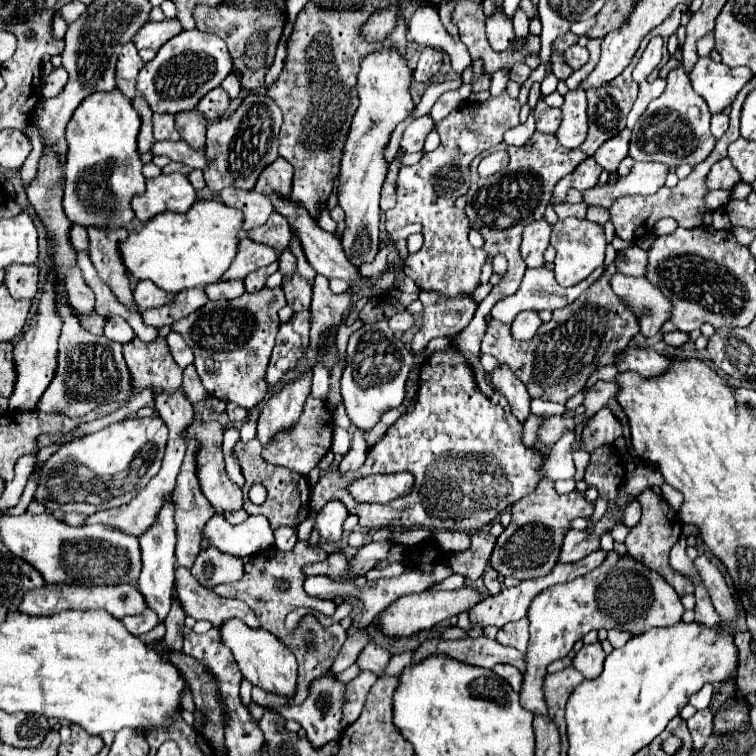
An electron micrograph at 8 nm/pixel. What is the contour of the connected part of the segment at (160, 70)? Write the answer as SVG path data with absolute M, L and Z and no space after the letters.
M198 29L182 31L178 37L166 41L156 57L148 61L136 79L136 91L144 97L156 113L180 113L194 109L198 101L212 89L216 89L232 71L232 57L220 37Z

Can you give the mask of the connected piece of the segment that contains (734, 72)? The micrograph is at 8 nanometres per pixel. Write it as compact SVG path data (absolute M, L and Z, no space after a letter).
M704 57L698 59L690 77L694 91L708 103L710 113L722 113L732 105L738 91L752 79L752 71L748 67L730 69Z

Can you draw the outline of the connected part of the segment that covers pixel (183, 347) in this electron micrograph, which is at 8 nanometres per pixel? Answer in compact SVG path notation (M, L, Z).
M172 331L172 333L166 337L166 341L168 341L168 347L170 347L170 351L172 351L172 355L174 355L174 359L176 359L176 363L178 363L180 367L186 367L186 365L194 362L194 353L192 349L184 343L184 339L180 337L180 333Z

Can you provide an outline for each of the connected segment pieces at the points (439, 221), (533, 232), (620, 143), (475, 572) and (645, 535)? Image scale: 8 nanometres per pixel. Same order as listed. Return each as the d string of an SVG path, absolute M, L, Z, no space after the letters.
M506 91L496 99L466 105L436 123L436 131L442 139L436 151L424 153L424 157L416 165L400 169L398 203L386 213L386 233L392 233L410 223L422 225L424 245L416 255L408 255L404 273L422 291L436 291L448 299L454 299L460 293L472 293L480 285L480 267L486 259L486 253L482 249L474 249L468 241L464 241L468 239L468 233L464 231L470 231L466 229L470 227L470 223L466 213L456 209L454 201L456 197L466 195L470 187L472 159L482 151L502 143L502 135L520 123L518 101L510 99Z
M544 217L540 221L530 223L524 229L520 253L522 253L522 259L526 261L528 267L542 267L544 265L544 251L550 243L550 233L552 233L552 225Z
M624 129L622 133L618 133L616 137L608 139L596 153L594 153L594 159L596 163L606 169L606 171L616 171L620 161L624 157L628 157L628 145L630 145L630 135L632 131L630 129Z
M476 531L472 535L472 545L470 545L468 551L450 555L452 571L476 581L478 577L482 577L482 573L484 573L484 569L488 565L494 543L496 543L494 535L490 535L488 531Z
M644 489L644 493L640 493L640 497L636 497L642 505L642 519L640 523L628 533L624 545L628 549L628 553L632 553L634 559L642 561L646 567L650 567L652 571L658 571L666 581L670 581L670 585L676 589L676 593L680 597L694 593L694 585L688 581L688 577L676 573L670 565L668 565L668 553L672 549L672 545L678 541L678 537L682 535L682 527L684 523L680 521L680 515L668 505L668 501L660 495L656 495L652 489Z

